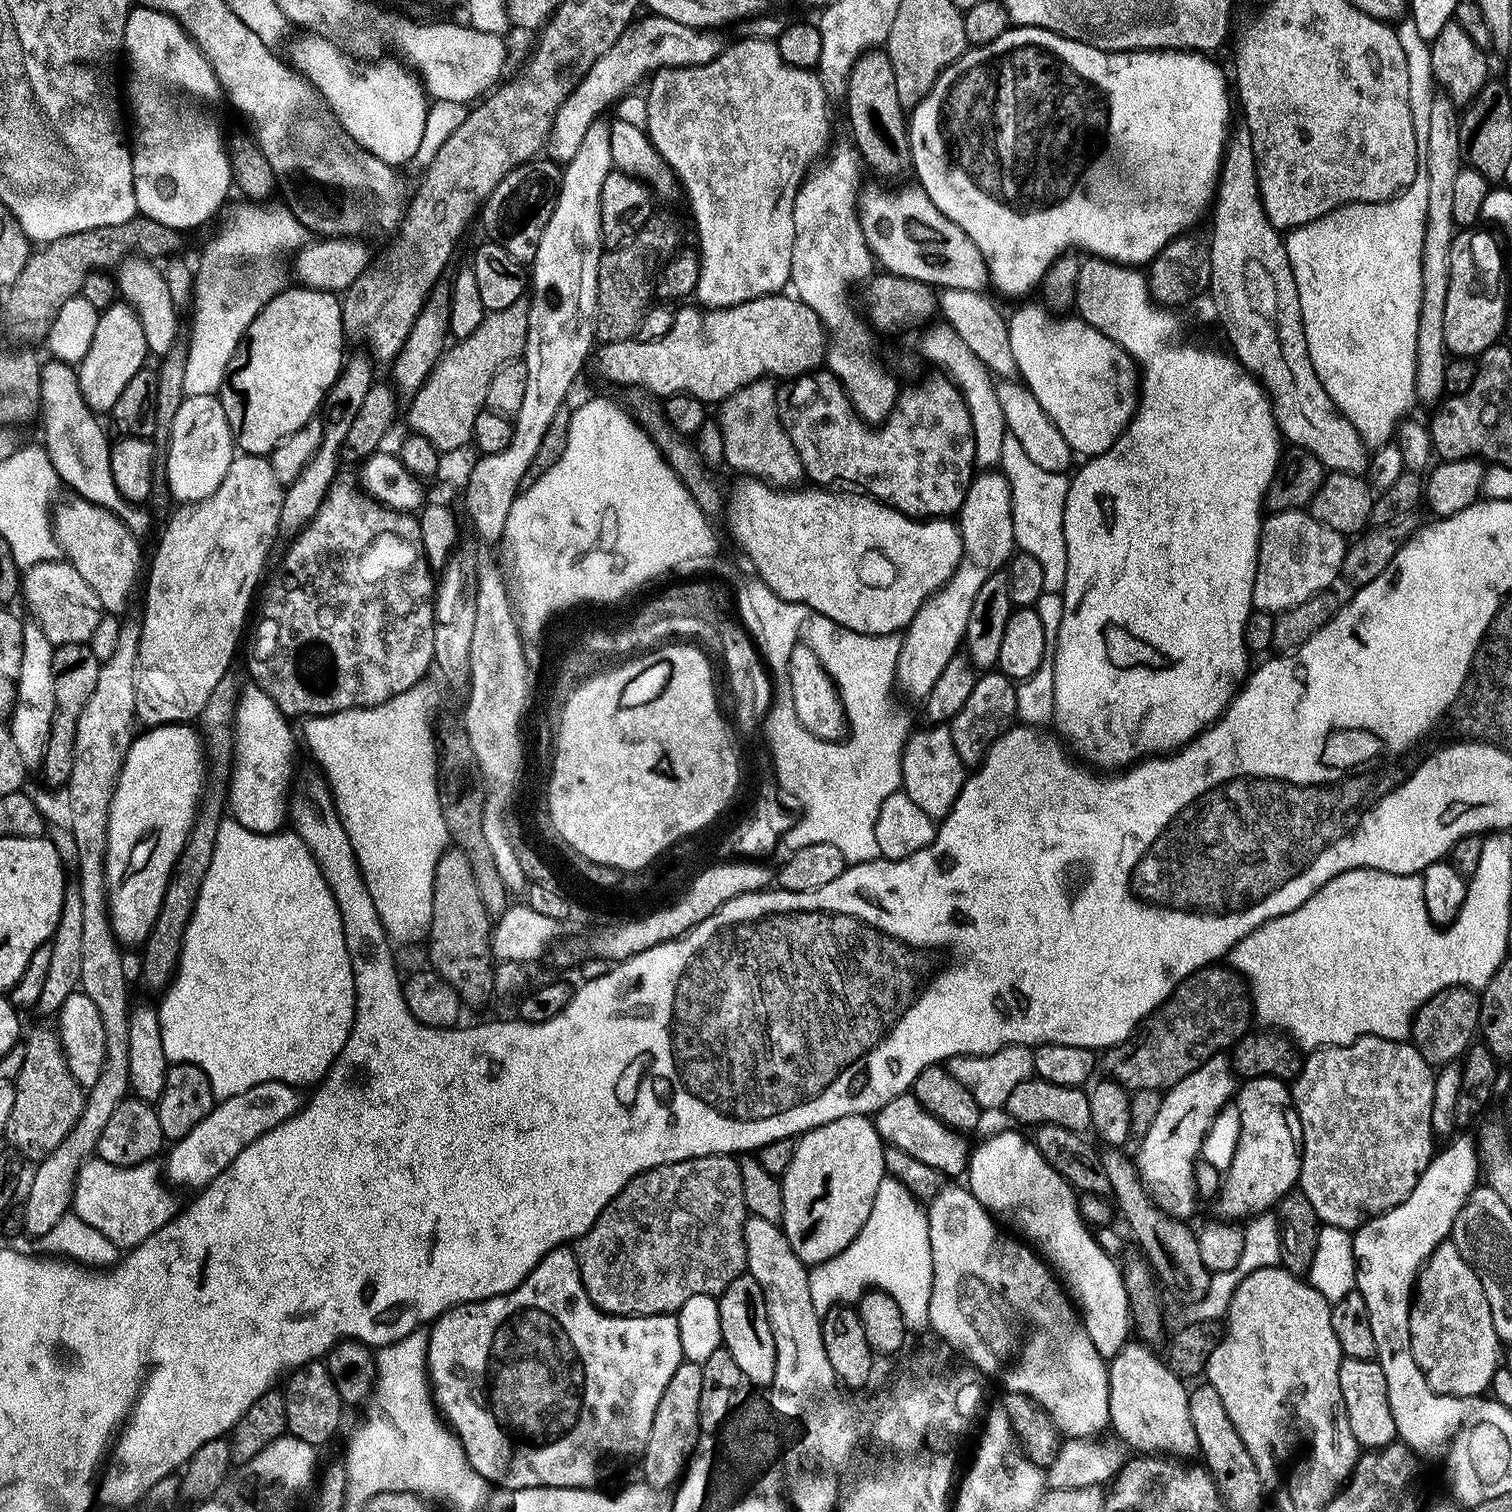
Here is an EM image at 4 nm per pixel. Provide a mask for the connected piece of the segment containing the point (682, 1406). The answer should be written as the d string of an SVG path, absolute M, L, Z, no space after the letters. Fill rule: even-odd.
M685 1360L678 1366L678 1370L674 1370L666 1391L662 1393L662 1399L658 1401L658 1410L654 1410L654 1427L650 1429L650 1442L646 1442L646 1450L642 1457L642 1463L644 1463L642 1480L651 1488L671 1489L685 1475L688 1463L693 1453L697 1451L696 1443L702 1439L698 1420L701 1395L702 1370L700 1365Z

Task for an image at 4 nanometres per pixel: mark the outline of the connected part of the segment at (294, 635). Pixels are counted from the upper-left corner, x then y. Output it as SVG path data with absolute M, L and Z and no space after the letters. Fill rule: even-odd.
M341 474L330 486L322 506L318 508L318 514L314 514L314 518L301 532L291 537L289 544L292 545L285 550L284 561L281 562L272 585L268 589L267 587L263 589L264 597L262 597L262 592L258 600L260 621L256 624L256 637L252 640L252 657L248 660L248 672L252 675L251 683L261 688L289 718L330 716L334 712L345 712L351 708L373 708L379 704L385 704L390 698L421 683L427 677L424 675L427 674L428 667L431 669L436 659L434 638L438 623L438 615L436 616L438 588L434 583L433 569L428 567L428 559L423 555L424 547L419 519L415 515L377 504L358 487L357 477L355 480L352 476Z

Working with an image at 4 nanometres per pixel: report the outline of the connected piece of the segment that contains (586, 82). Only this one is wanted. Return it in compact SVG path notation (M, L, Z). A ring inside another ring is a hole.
M645 14L626 26L625 32L582 76L572 93L568 95L552 120L547 138L546 152L553 161L567 162L577 153L582 136L591 123L598 120L615 100L620 100L631 88L643 85L650 74L660 68L686 68L705 64L722 51L722 44L715 31L679 25L669 18ZM549 152L549 153L548 153Z

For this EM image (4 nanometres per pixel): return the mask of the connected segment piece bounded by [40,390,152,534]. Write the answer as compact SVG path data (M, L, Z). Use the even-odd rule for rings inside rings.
M44 390L40 394L40 403L42 416L44 412L42 447L48 453L61 485L65 489L73 488L79 499L110 510L134 534L146 531L152 520L143 512L145 509L141 505L131 504L122 498L122 494L118 494L118 486L114 486L114 473L110 471L112 444L103 426L96 421L99 420L97 413L89 408L82 394L55 396L51 390Z

